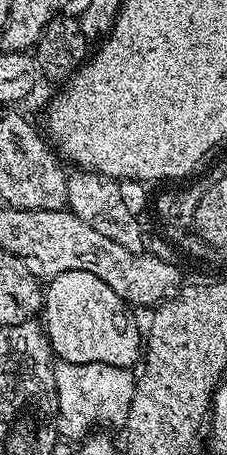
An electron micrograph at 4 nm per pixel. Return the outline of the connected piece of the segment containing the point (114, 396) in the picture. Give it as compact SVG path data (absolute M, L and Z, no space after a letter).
M58 361L53 367L53 375L57 389L55 421L57 433L62 439L84 439L94 429L93 425L97 425L97 428L124 427L125 421L129 419L131 400L137 387L137 378L132 369L111 364L71 364Z

